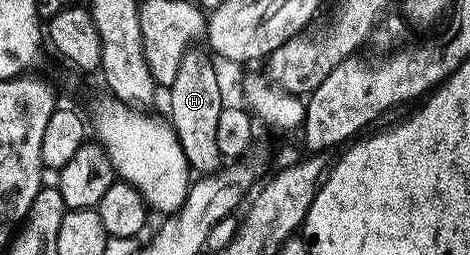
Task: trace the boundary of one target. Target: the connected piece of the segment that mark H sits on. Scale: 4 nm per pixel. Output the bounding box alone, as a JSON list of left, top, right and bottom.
[168,47,224,175]

